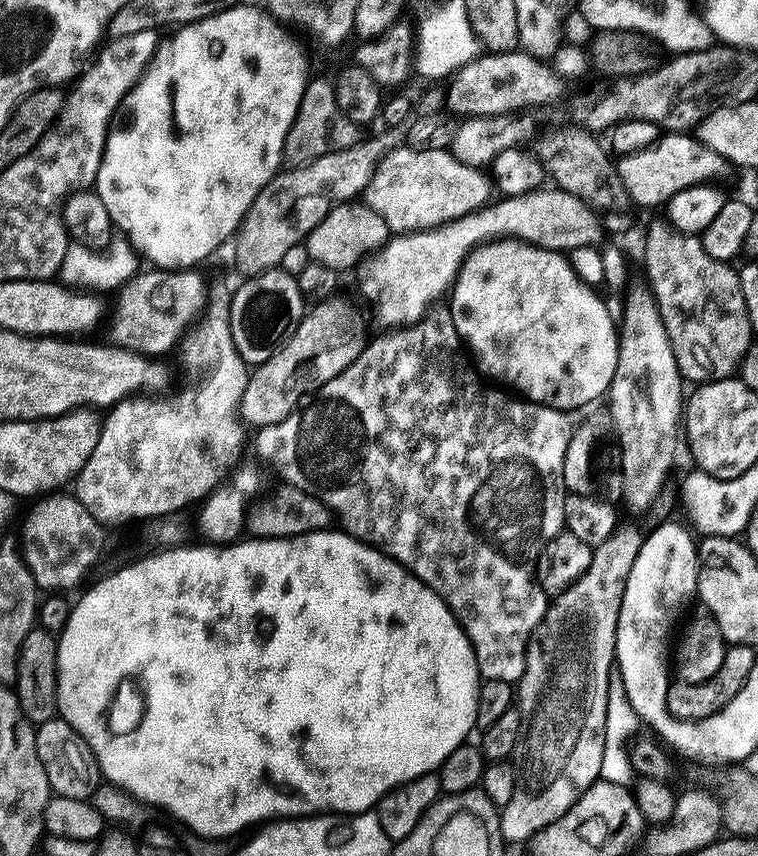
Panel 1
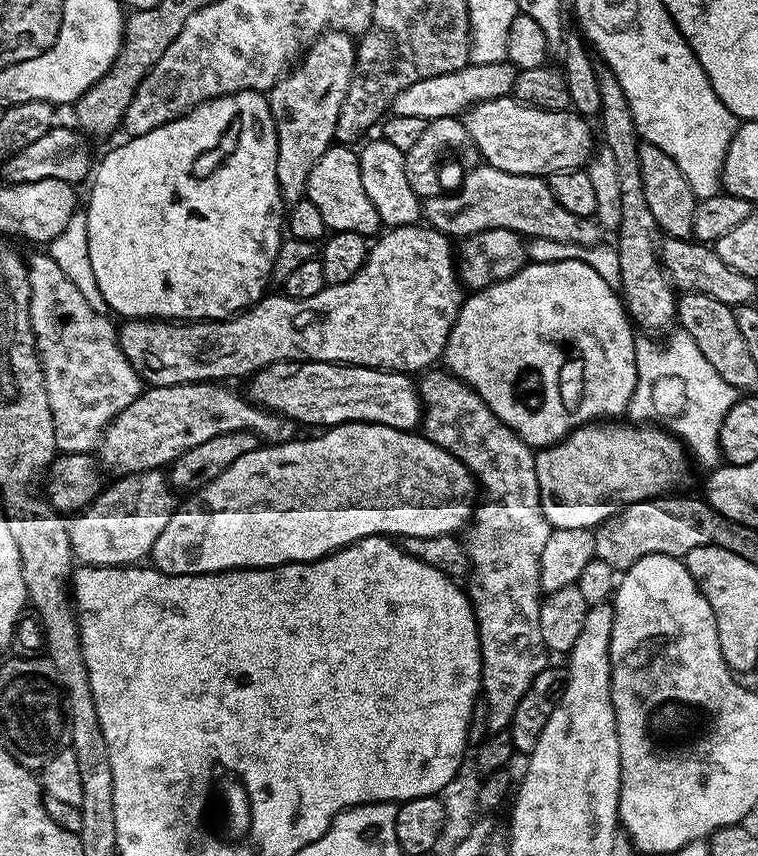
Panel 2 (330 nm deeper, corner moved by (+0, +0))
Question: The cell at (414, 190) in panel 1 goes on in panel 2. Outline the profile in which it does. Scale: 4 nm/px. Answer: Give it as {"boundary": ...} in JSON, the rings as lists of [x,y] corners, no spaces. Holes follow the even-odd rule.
{"boundary":[[[486,163],[479,167],[465,174],[460,189],[453,196],[441,194],[423,201],[423,219],[436,231],[449,238],[463,238],[478,231],[504,227],[519,232],[524,238],[552,239],[556,243],[585,246],[599,245],[605,239],[606,232],[595,218],[570,214],[570,210],[554,198],[545,177],[510,174]]]}

